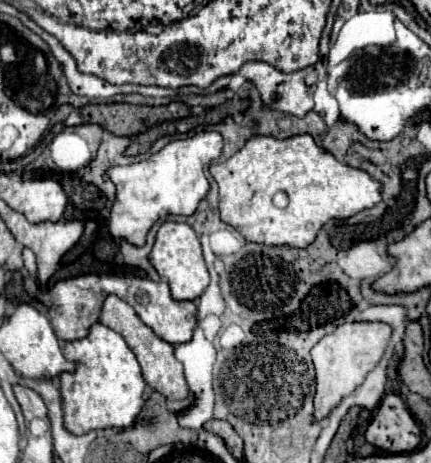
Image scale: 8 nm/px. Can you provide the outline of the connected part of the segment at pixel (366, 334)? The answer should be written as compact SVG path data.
M362 321L362 323L344 323L338 325L330 335L322 337L312 347L312 363L316 367L316 397L314 397L314 417L316 421L330 415L330 411L346 397L350 391L354 391L362 379L378 365L382 359L388 341L392 335L392 327L388 323L380 321Z

